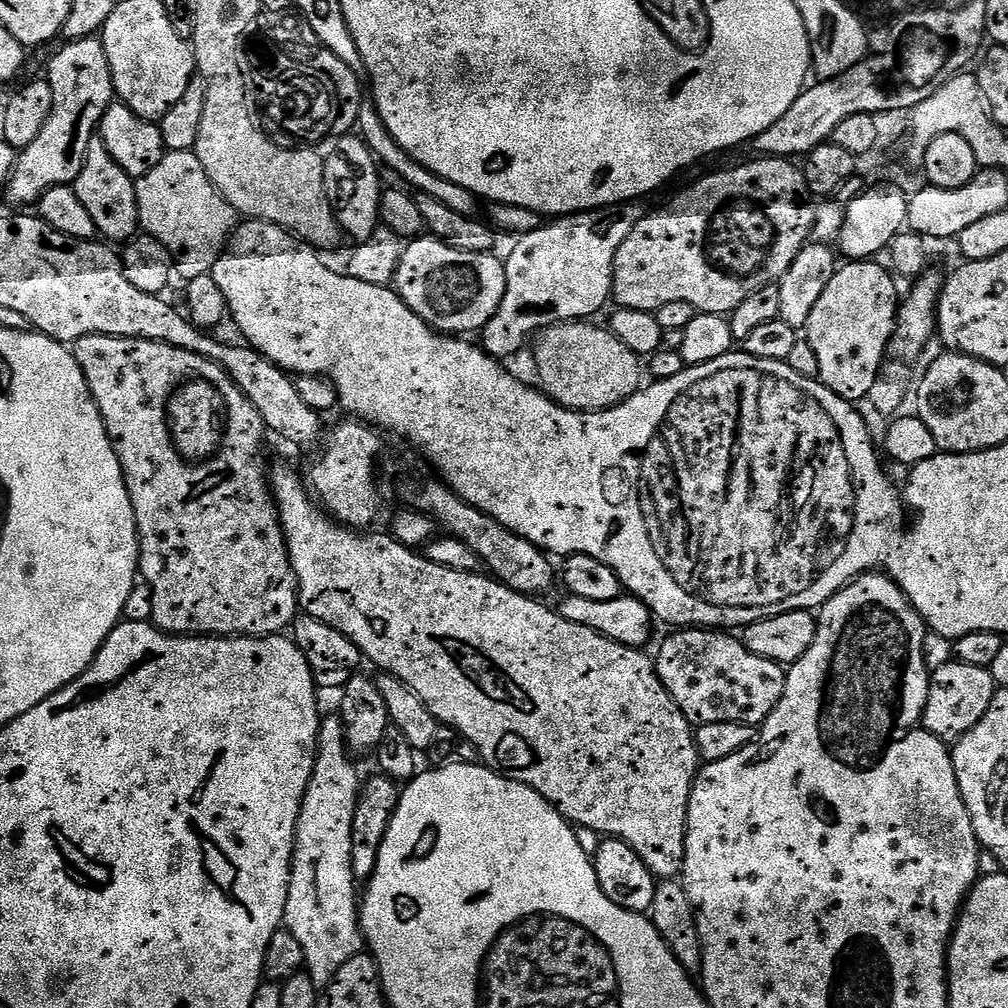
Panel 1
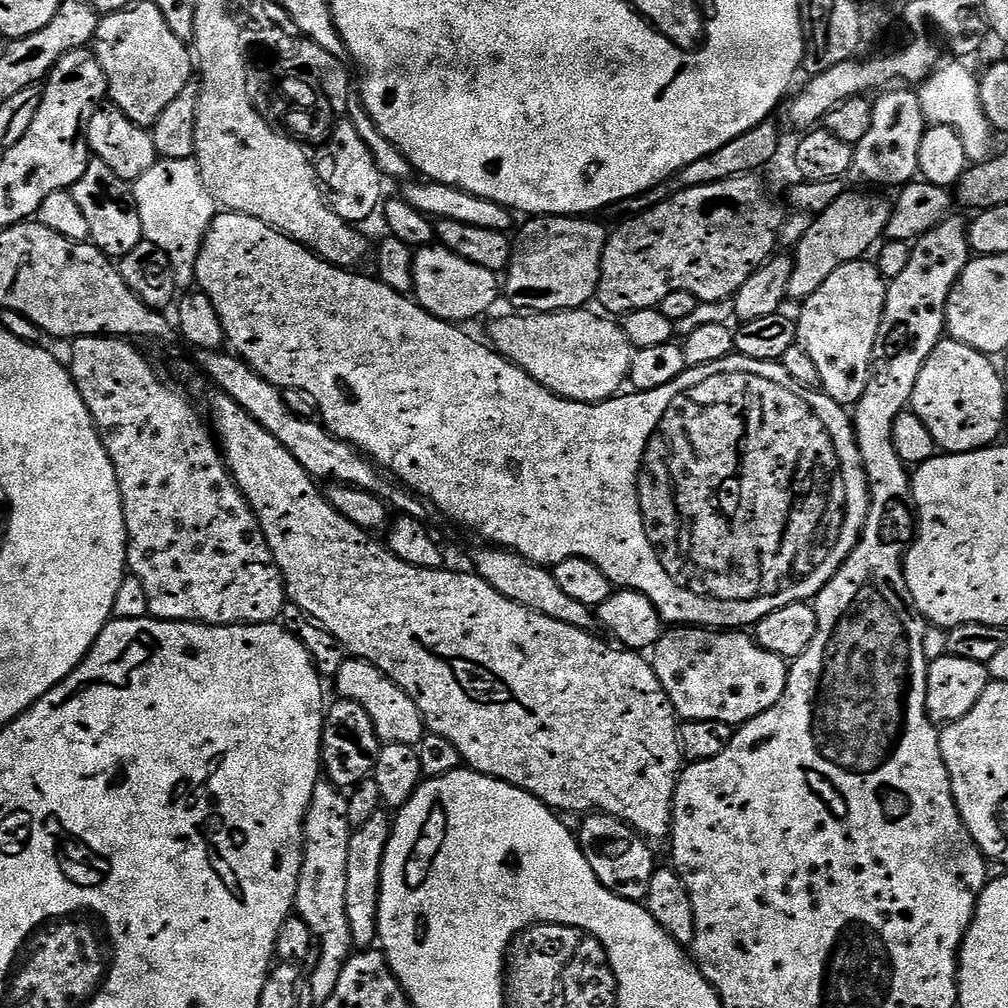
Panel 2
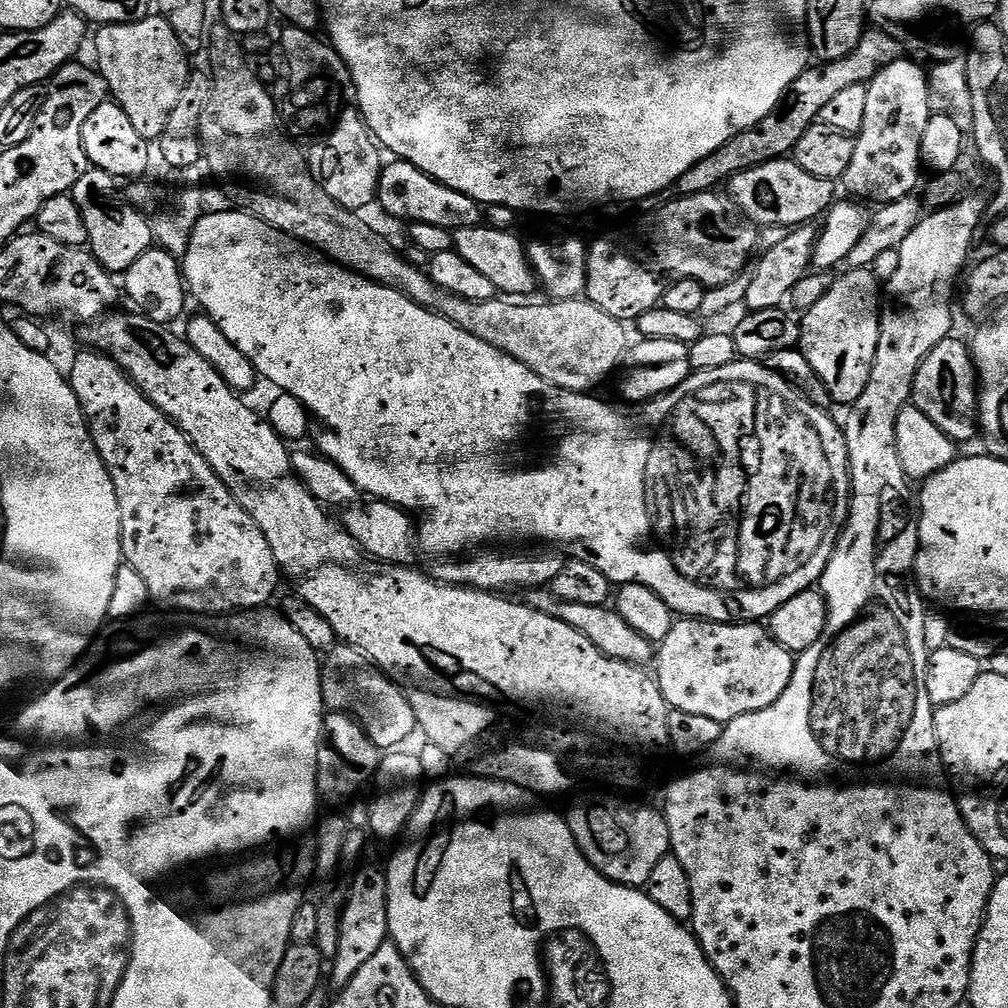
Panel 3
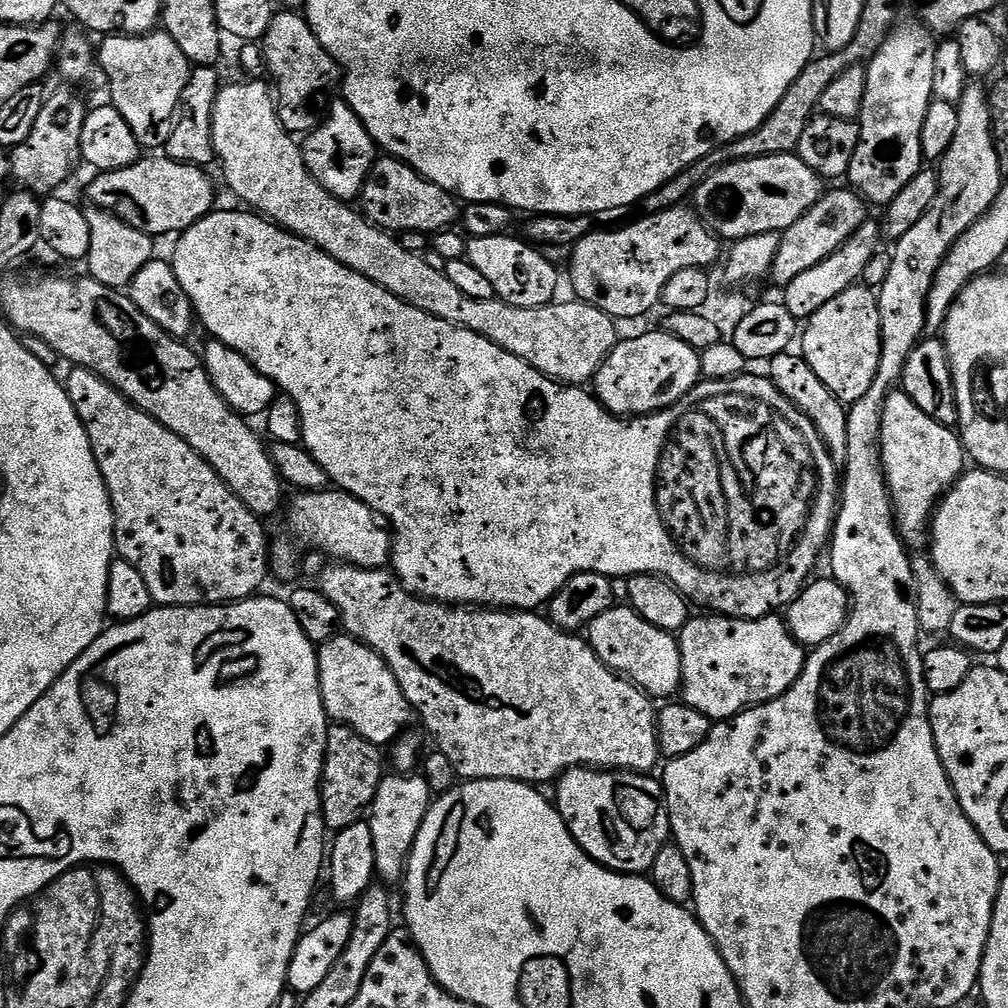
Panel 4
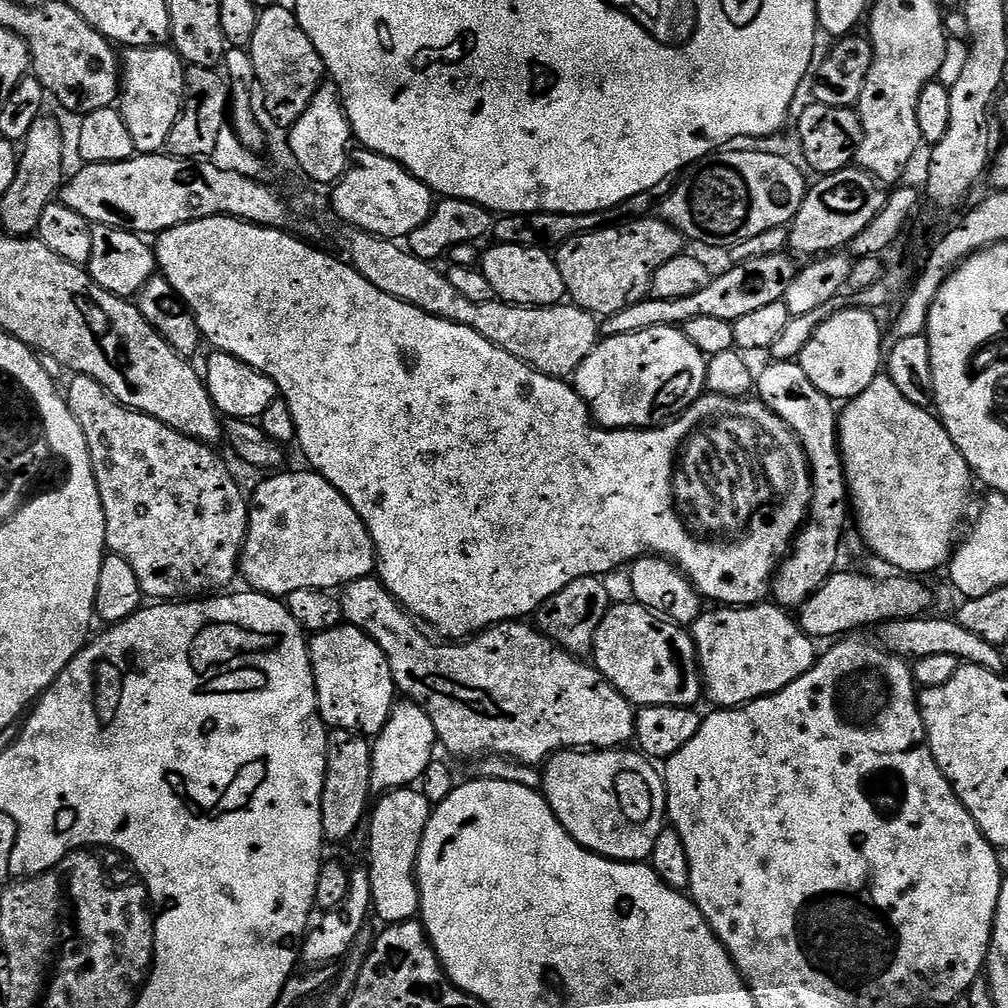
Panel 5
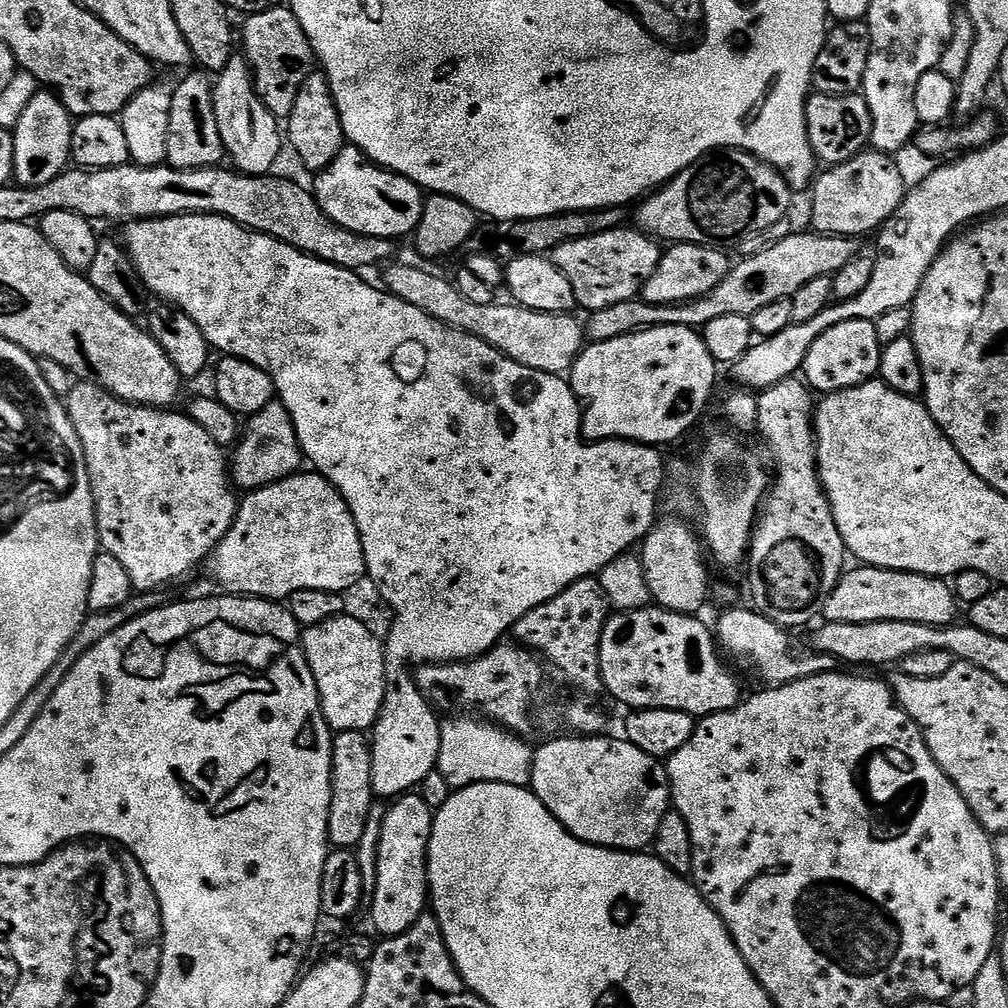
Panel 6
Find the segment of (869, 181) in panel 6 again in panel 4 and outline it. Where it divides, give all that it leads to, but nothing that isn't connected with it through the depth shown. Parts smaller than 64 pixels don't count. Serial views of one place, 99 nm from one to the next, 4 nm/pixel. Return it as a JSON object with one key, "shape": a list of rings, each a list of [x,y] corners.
{"shape":[[[844,188],[837,192],[825,191],[820,200],[814,202],[792,226],[783,231],[770,269],[770,277],[777,286],[794,282],[794,278],[810,270],[810,266],[818,266],[818,262],[834,254],[834,250],[841,248],[864,225],[865,201],[855,191]]]}

